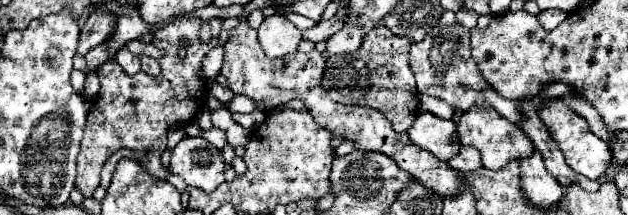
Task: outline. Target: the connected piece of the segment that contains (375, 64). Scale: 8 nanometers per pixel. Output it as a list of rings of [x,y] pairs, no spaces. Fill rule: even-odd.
[[[387,26],[373,28],[359,50],[349,54],[335,54],[327,58],[323,74],[323,88],[339,104],[369,106],[379,110],[397,132],[407,132],[419,110],[419,96],[415,90],[415,78],[411,74],[407,52],[411,42],[405,36],[395,36]]]

